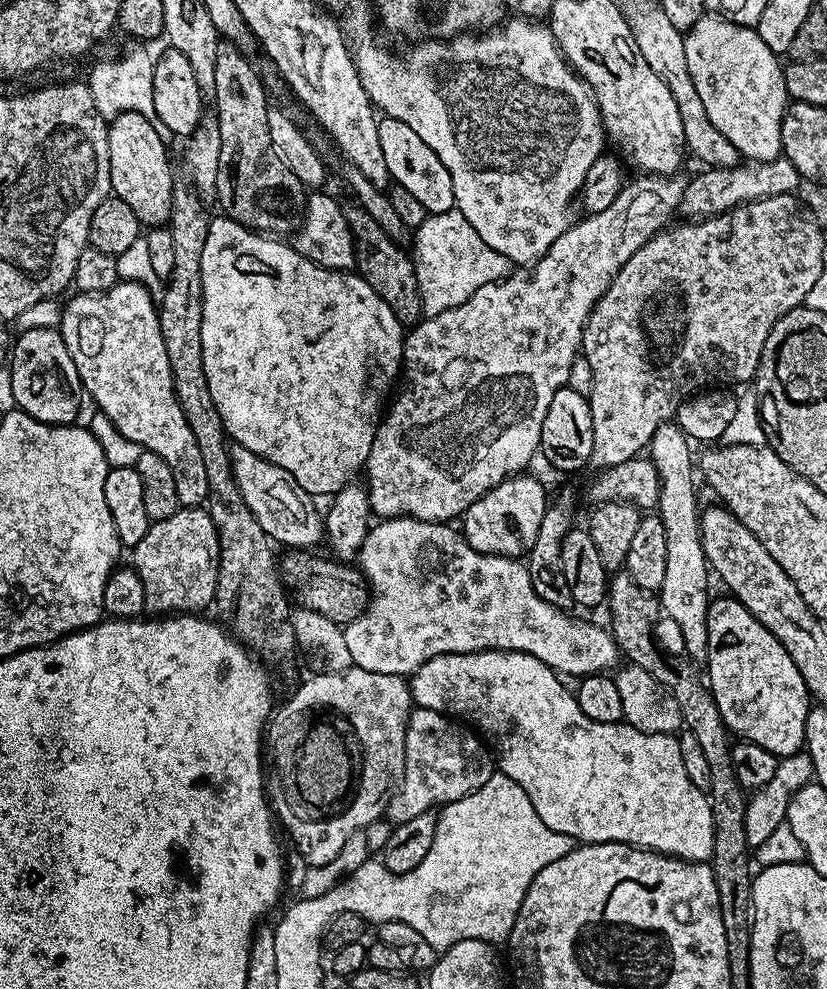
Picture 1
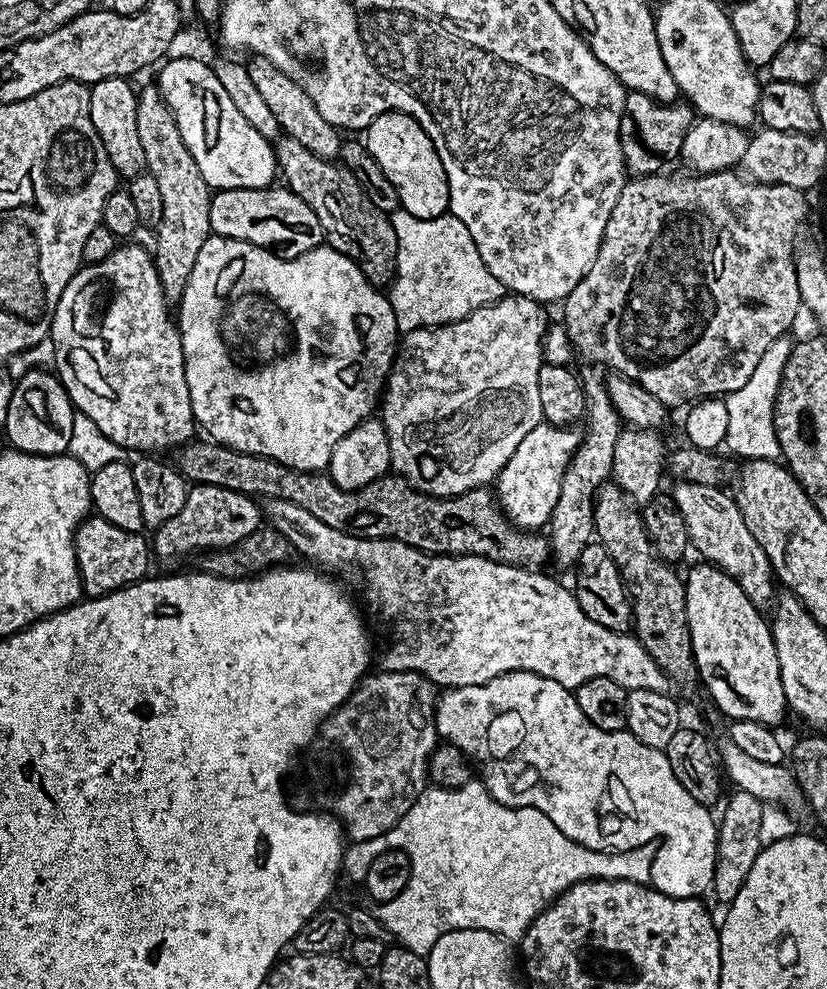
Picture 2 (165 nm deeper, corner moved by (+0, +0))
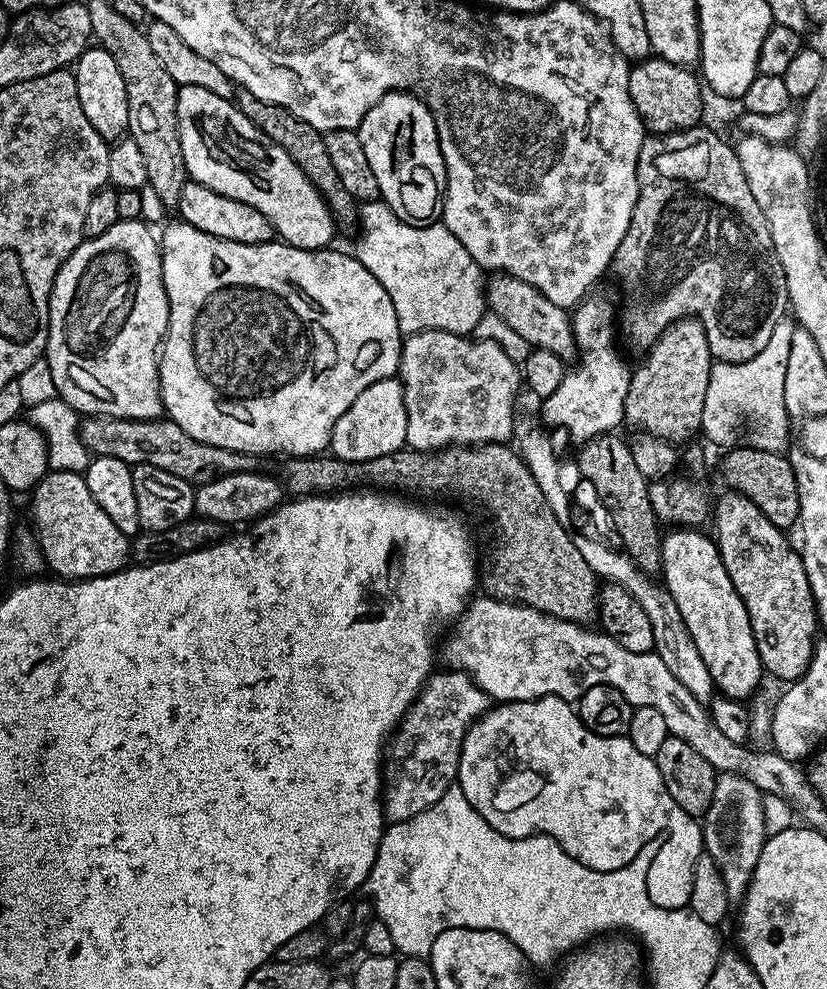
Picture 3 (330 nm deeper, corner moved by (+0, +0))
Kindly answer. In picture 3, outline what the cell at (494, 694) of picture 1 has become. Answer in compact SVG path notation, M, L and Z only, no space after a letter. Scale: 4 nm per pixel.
M543 696L537 700L513 700L489 707L483 716L473 720L464 736L456 778L462 794L466 794L466 802L470 802L470 806L474 806L474 810L478 810L478 814L482 814L482 818L486 818L486 822L490 822L490 826L494 826L494 830L498 830L498 834L506 834L515 840L521 840L527 836L549 836L560 843L562 850L566 850L566 854L570 854L570 858L582 862L582 866L586 866L590 870L609 872L624 868L644 847L657 839L655 836L659 832L668 831L668 837L662 842L659 841L656 857L650 866L648 875L650 902L654 902L654 906L662 906L666 910L688 907L694 866L704 852L704 834L697 817L686 814L686 810L682 810L682 806L678 806L678 802L674 802L674 798L670 798L670 794L666 790L666 782L662 782L662 774L658 774L658 766L653 757L641 754L629 742L627 735L599 736L594 734L582 723L579 711L569 701L559 700L557 696Z

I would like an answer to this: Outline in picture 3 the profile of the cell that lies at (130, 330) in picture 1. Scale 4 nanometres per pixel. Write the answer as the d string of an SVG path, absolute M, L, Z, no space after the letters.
M143 219L119 220L106 234L89 236L81 240L70 258L60 267L56 275L56 281L52 287L52 297L48 303L48 346L46 349L46 361L48 360L48 372L52 375L52 384L56 387L55 395L66 401L74 411L88 418L111 418L113 420L159 420L165 415L162 394L160 393L160 354L164 343L164 336L168 332L168 319L170 318L170 306L166 298L166 286L162 278L162 248L158 243L151 227L145 224Z

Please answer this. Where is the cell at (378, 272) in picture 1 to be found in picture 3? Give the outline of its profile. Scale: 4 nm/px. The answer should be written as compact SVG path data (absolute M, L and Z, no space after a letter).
M237 91L234 103L242 114L246 114L246 118L250 118L254 122L254 126L258 126L258 130L262 130L262 134L269 136L274 143L282 146L282 150L286 150L286 154L290 154L290 158L294 158L294 162L302 170L302 174L306 174L306 178L310 178L310 182L322 197L323 203L324 200L328 203L329 210L327 209L327 211L333 217L336 215L344 224L355 225L357 223L358 202L346 191L342 182L338 182L338 174L334 174L334 166L330 166L330 154L326 154L324 133L319 132L314 126L302 122L302 118L294 118L294 114L290 114L290 110L286 110L282 106L274 106L270 102L262 102L262 98L254 98L254 94L249 92Z

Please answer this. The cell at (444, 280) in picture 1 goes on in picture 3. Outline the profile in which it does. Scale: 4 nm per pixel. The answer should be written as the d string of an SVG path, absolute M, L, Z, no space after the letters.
M370 200L361 203L358 208L358 228L364 233L360 236L360 245L354 249L357 260L382 282L382 290L390 294L390 302L394 302L394 314L398 318L398 326L405 337L426 330L442 330L450 334L468 336L480 324L484 312L486 316L486 276L470 258L466 246L450 234L443 222L430 224L406 224L394 214L394 210L383 200Z

